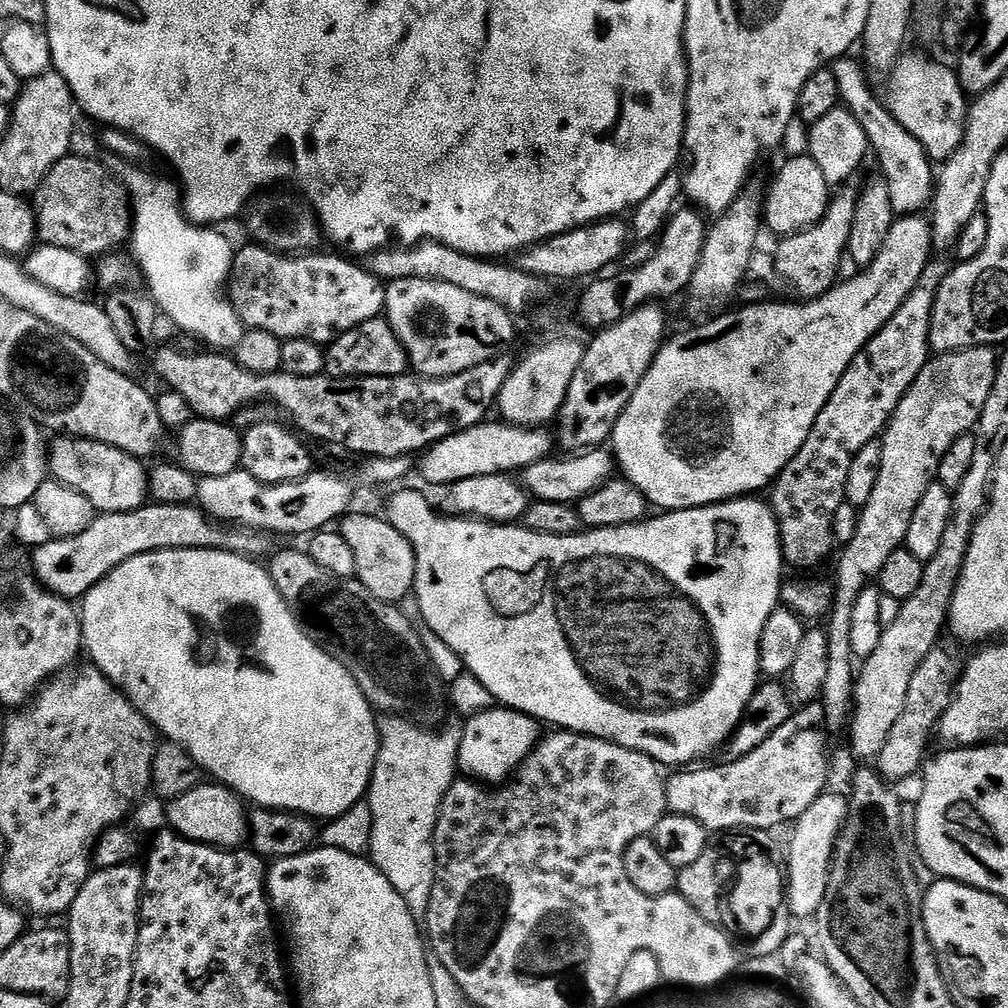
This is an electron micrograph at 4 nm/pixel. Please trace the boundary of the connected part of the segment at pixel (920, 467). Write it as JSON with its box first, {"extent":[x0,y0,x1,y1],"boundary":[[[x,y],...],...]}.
{"extent":[818,346,998,729],"boundary":[[[992,346],[933,355],[918,378],[914,378],[910,390],[906,390],[902,402],[898,402],[888,427],[882,433],[882,466],[878,466],[878,482],[874,482],[870,502],[859,509],[860,521],[852,532],[852,541],[845,546],[836,564],[835,596],[830,611],[832,621],[826,624],[830,667],[818,701],[829,729],[843,729],[849,723],[854,707],[852,695],[858,675],[850,646],[854,602],[858,600],[858,594],[879,577],[890,554],[904,547],[910,518],[914,518],[914,510],[918,510],[918,502],[922,502],[926,490],[937,483],[938,466],[942,466],[946,450],[950,450],[958,438],[969,435],[980,421],[982,406],[986,406],[986,398],[990,398],[994,386],[997,363],[998,352]]]}

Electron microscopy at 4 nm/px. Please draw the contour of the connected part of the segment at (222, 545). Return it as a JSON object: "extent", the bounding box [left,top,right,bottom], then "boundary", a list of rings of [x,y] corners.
{"extent":[30,502,274,602],"boundary":[[[149,502],[143,508],[133,512],[105,512],[97,515],[96,520],[90,522],[90,526],[86,526],[86,530],[82,530],[82,534],[78,534],[74,538],[47,540],[42,546],[31,549],[32,565],[30,565],[30,568],[36,579],[40,581],[42,588],[48,589],[55,596],[62,597],[63,600],[76,602],[84,597],[94,585],[102,582],[102,578],[106,578],[106,574],[110,574],[115,568],[122,566],[122,562],[126,562],[138,554],[157,552],[158,550],[209,548],[210,550],[233,552],[249,558],[268,558],[274,551],[272,540],[273,537],[266,532],[255,532],[252,528],[221,524],[220,521],[207,516],[203,508],[199,506],[192,504],[166,506],[165,504]]]}

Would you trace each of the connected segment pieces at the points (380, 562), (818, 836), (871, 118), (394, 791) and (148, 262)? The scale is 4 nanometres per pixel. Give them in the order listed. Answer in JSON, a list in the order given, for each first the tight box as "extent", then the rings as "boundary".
[{"extent":[338,511,416,605],"boundary":[[[349,511],[340,517],[338,521],[338,531],[342,538],[346,538],[346,546],[350,546],[350,554],[354,554],[354,566],[356,567],[355,579],[360,581],[360,585],[374,598],[378,598],[387,604],[399,605],[401,600],[409,599],[410,593],[416,586],[416,551],[412,544],[394,526],[388,524],[387,519],[376,516],[367,516],[364,512]]]},{"extent":[786,790,848,921],"boundary":[[[825,790],[806,810],[806,814],[794,821],[792,841],[786,844],[786,891],[788,910],[797,921],[815,917],[822,906],[828,889],[828,872],[832,869],[832,856],[836,852],[836,840],[840,829],[848,820],[847,795],[839,796],[833,790]]]},{"extent":[831,58,936,214],"boundary":[[[845,58],[837,60],[831,65],[834,78],[838,78],[838,90],[840,91],[840,102],[843,107],[850,110],[850,114],[854,114],[854,118],[858,118],[858,122],[862,122],[862,130],[866,130],[866,138],[868,139],[868,147],[874,153],[874,160],[880,163],[882,171],[882,179],[888,184],[890,190],[890,206],[893,213],[896,214],[920,214],[925,211],[932,203],[932,194],[936,187],[936,176],[934,175],[933,161],[928,159],[926,150],[922,146],[922,142],[918,142],[918,138],[914,138],[914,134],[907,132],[901,124],[896,121],[888,112],[887,107],[879,95],[872,93],[872,88],[868,85],[870,81],[869,73],[866,71],[863,63],[859,59]]]},{"extent":[366,716,460,920],"boundary":[[[399,716],[381,719],[378,727],[380,749],[366,793],[373,818],[368,854],[375,867],[403,895],[412,916],[420,920],[427,915],[436,877],[433,834],[438,810],[446,790],[458,776],[460,732],[449,726],[429,730]]]},{"extent":[118,166,245,354],"boundary":[[[128,166],[124,173],[119,173],[118,179],[126,193],[127,199],[130,201],[130,211],[132,213],[132,235],[130,237],[130,248],[136,251],[136,256],[134,255],[135,263],[138,265],[139,271],[142,273],[142,280],[148,283],[147,291],[150,293],[153,300],[156,302],[156,307],[161,313],[164,312],[181,328],[184,332],[189,332],[196,340],[201,340],[201,345],[207,346],[212,350],[219,350],[225,354],[231,353],[238,346],[238,342],[242,342],[242,338],[245,334],[245,326],[243,322],[238,318],[238,314],[232,308],[231,303],[226,299],[226,285],[228,283],[228,278],[232,274],[232,257],[234,255],[234,247],[223,236],[223,231],[217,230],[212,226],[201,226],[198,224],[193,224],[187,216],[184,215],[184,210],[181,204],[182,196],[178,191],[177,185],[163,184],[156,176],[151,176],[148,172],[143,172],[140,166]]]}]

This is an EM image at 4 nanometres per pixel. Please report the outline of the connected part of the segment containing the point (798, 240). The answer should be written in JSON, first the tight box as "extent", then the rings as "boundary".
{"extent":[776,192,857,302],"boundary":[[[844,192],[841,196],[831,197],[828,209],[813,228],[793,236],[785,236],[776,248],[776,272],[784,279],[784,284],[793,292],[793,297],[807,302],[824,296],[838,283],[836,271],[840,268],[840,259],[845,259],[848,251],[850,230],[854,226],[857,193]]]}

